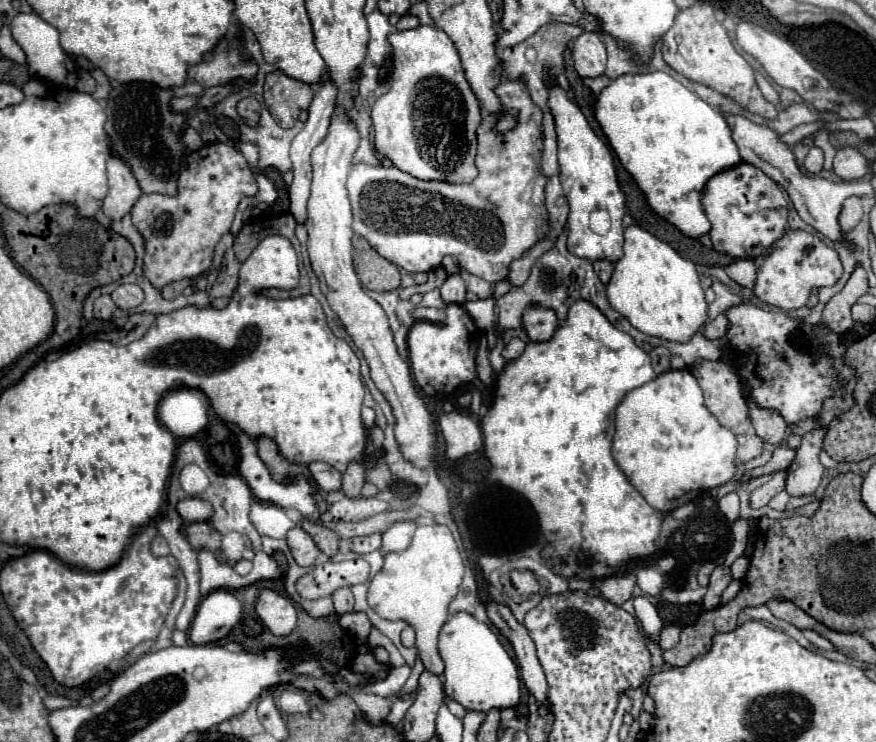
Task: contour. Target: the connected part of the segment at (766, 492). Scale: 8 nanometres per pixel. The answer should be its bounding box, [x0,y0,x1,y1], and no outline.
[751,471,787,508]

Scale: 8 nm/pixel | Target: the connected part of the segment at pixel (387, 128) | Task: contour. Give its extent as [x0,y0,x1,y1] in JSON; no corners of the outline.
[371,26,481,184]

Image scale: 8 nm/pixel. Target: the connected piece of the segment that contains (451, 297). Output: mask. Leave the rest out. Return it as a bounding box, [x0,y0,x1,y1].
[441,274,465,304]

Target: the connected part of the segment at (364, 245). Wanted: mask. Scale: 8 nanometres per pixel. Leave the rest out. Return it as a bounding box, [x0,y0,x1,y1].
[353,236,401,292]

